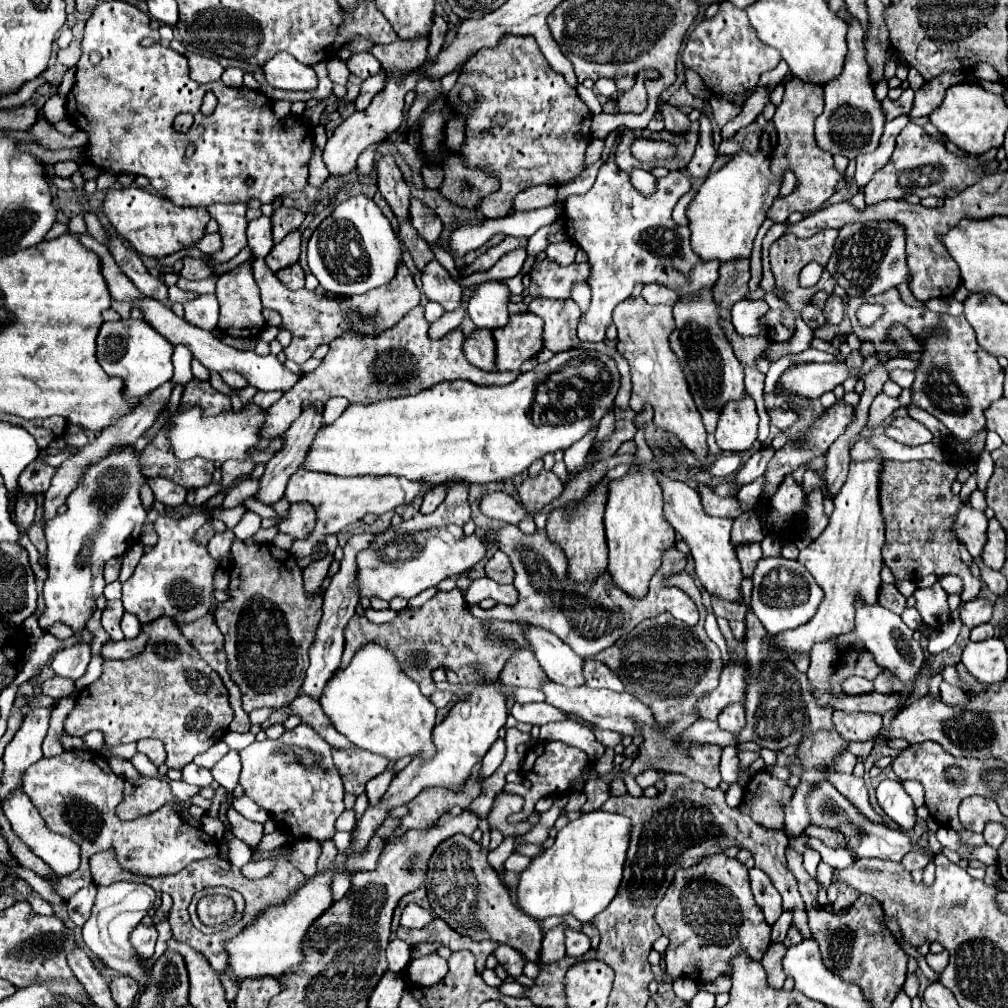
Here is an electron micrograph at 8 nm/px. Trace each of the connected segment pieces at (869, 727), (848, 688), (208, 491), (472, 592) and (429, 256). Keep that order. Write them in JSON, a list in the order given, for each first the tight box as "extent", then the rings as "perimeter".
[{"extent":[832,712,882,742],"perimeter":[[[834,712],[832,716],[836,730],[852,742],[864,742],[878,738],[882,732],[882,716],[868,712]]]},{"extent":[842,676,872,694],"perimeter":[[[850,676],[842,684],[842,692],[844,694],[866,694],[870,690],[872,690],[872,682],[868,682],[868,680],[860,678],[860,676]]]},{"extent":[186,484,220,508],"perimeter":[[[210,484],[210,486],[206,486],[206,488],[188,490],[188,498],[186,498],[186,504],[194,506],[194,508],[202,506],[206,500],[210,500],[212,496],[216,496],[216,492],[218,492],[218,486],[220,486],[220,484]]]},{"extent":[464,578,518,606],"perimeter":[[[478,578],[472,580],[472,584],[464,590],[466,596],[492,596],[492,600],[500,602],[500,596],[506,596],[506,604],[514,606],[518,600],[518,592],[512,584],[498,584],[490,578]]]},{"extent":[398,222,434,272],"perimeter":[[[402,222],[402,224],[400,224],[400,232],[398,232],[398,236],[402,238],[404,246],[410,250],[416,268],[422,272],[424,266],[426,266],[428,262],[434,260],[434,254],[432,254],[432,250],[430,250],[430,246],[424,244],[424,240],[416,234],[416,230],[412,228],[410,222]]]}]

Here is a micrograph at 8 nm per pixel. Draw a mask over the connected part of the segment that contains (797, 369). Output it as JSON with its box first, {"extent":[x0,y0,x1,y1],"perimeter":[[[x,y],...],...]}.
{"extent":[780,362,856,398],"perimeter":[[[826,362],[826,364],[802,364],[784,370],[780,376],[780,386],[786,392],[796,392],[808,398],[820,398],[824,392],[834,390],[848,376],[856,372],[848,372],[846,362]]]}

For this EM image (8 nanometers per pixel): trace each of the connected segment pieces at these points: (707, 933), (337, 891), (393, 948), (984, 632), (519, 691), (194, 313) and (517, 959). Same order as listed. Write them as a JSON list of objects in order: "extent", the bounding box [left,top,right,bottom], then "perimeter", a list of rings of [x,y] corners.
[{"extent":[656,852,770,982],"perimeter":[[[724,852],[702,858],[690,868],[678,868],[672,884],[668,886],[662,902],[656,908],[656,922],[662,928],[662,934],[670,938],[666,948],[666,972],[672,978],[688,976],[694,982],[710,982],[718,976],[730,976],[730,960],[746,952],[752,960],[762,960],[764,952],[770,946],[770,926],[766,924],[760,908],[750,892],[748,868],[738,862],[738,858],[728,858]]]},{"extent":[332,874,350,900],"perimeter":[[[338,874],[334,878],[334,884],[332,884],[332,894],[334,894],[334,900],[342,900],[344,894],[350,890],[350,876],[344,876],[344,874]]]},{"extent":[386,938,410,972],"perimeter":[[[394,938],[386,948],[386,956],[388,956],[388,968],[392,972],[402,972],[410,962],[410,946],[404,940]]]},{"extent":[970,624,994,642],"perimeter":[[[980,624],[980,626],[972,628],[972,632],[970,632],[970,640],[972,642],[982,642],[982,640],[988,640],[992,636],[994,636],[992,624]]]},{"extent":[514,688,544,704],"perimeter":[[[516,688],[514,690],[514,698],[520,704],[528,704],[528,702],[544,702],[544,692],[542,690],[528,690],[528,688]]]},{"extent":[184,294,219,330],"perimeter":[[[202,294],[195,300],[190,300],[184,304],[184,320],[204,328],[204,330],[214,330],[219,319],[219,304],[214,294]]]},{"extent":[492,946,524,978],"perimeter":[[[498,946],[496,952],[492,952],[492,956],[498,960],[500,966],[504,966],[504,970],[508,972],[510,978],[518,978],[522,974],[524,960],[522,960],[520,952],[512,950],[510,946]]]}]

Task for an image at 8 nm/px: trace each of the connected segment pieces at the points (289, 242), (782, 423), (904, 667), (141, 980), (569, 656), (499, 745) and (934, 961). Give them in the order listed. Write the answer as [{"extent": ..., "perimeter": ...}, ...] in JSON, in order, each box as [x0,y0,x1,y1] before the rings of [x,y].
[{"extent":[264,232,300,270],"perimeter":[[[290,232],[280,244],[276,244],[270,254],[264,258],[270,270],[280,270],[298,262],[300,256],[300,232]]]},{"extent":[766,408,796,430],"perimeter":[[[768,408],[766,410],[770,416],[770,426],[776,426],[778,430],[786,430],[792,422],[796,422],[796,412],[792,410],[782,410],[782,408]]]},{"extent":[836,602,926,704],"perimeter":[[[858,602],[856,604],[856,628],[854,632],[846,634],[846,636],[839,636],[836,640],[836,647],[839,652],[846,651],[854,642],[864,642],[864,646],[874,654],[876,664],[884,666],[892,676],[896,676],[900,682],[904,682],[904,690],[902,690],[902,698],[904,704],[906,700],[914,694],[914,680],[918,678],[924,662],[926,662],[926,654],[920,648],[920,642],[914,640],[912,636],[914,632],[902,622],[902,618],[886,608],[882,608],[880,604],[864,604]]]},{"extent":[82,882,156,988],"perimeter":[[[116,882],[110,886],[98,886],[92,916],[82,926],[82,940],[90,948],[90,952],[96,954],[98,958],[102,958],[118,974],[134,978],[142,988],[146,988],[154,982],[152,968],[142,966],[144,958],[136,956],[136,950],[130,944],[130,934],[142,922],[142,918],[152,910],[154,900],[156,900],[156,892],[148,884]]]},{"extent":[520,622,584,688],"perimeter":[[[520,622],[520,624],[524,624],[526,638],[532,646],[532,652],[536,654],[536,658],[540,660],[540,666],[544,668],[546,676],[552,682],[568,688],[576,688],[584,684],[584,674],[582,674],[584,660],[576,656],[572,648],[568,648],[556,634],[540,626],[530,626],[526,622]]]},{"extent":[480,740,506,776],"perimeter":[[[496,740],[496,744],[492,744],[492,748],[486,752],[486,756],[484,756],[484,760],[482,760],[482,768],[480,768],[480,776],[488,776],[488,774],[492,774],[498,766],[500,766],[500,762],[504,760],[504,754],[506,754],[506,746],[504,746],[504,740]]]},{"extent":[926,950,948,974],"perimeter":[[[942,950],[942,952],[938,952],[938,954],[928,952],[928,954],[926,954],[926,962],[928,962],[928,966],[930,966],[936,974],[940,974],[940,972],[946,968],[946,964],[948,964],[948,952],[946,952],[946,950]]]}]

